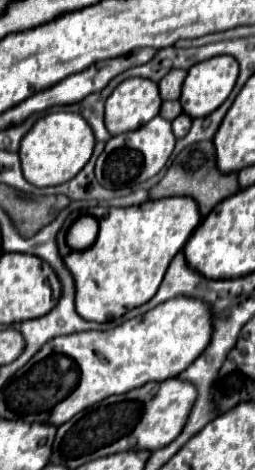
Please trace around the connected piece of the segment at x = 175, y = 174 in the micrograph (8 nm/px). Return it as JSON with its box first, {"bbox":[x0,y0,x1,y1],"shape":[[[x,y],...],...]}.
{"bbox":[149,141,239,217],"shape":[[[201,141],[201,143],[195,143],[195,145],[185,147],[177,155],[177,159],[167,169],[165,177],[157,185],[153,185],[149,189],[149,199],[163,199],[163,197],[171,197],[171,195],[187,195],[187,197],[191,197],[191,199],[197,201],[201,217],[207,217],[209,211],[217,203],[221,203],[223,199],[227,199],[229,195],[235,195],[237,191],[239,191],[237,173],[229,173],[229,175],[219,173],[217,165],[215,165],[215,149],[213,149],[213,143],[211,141]]]}

